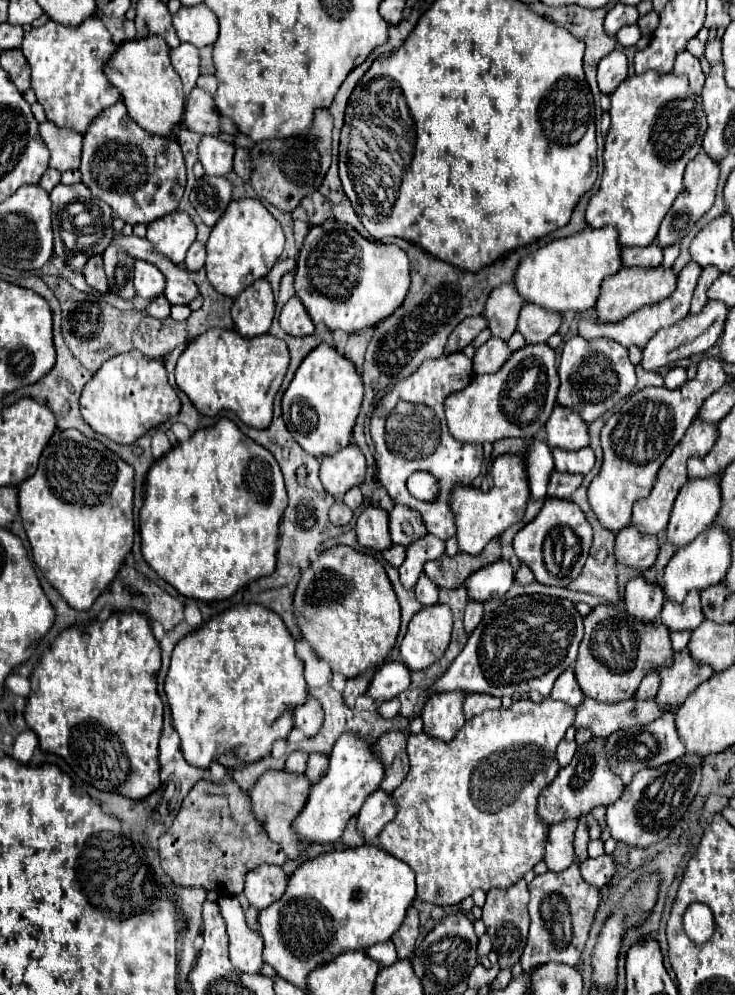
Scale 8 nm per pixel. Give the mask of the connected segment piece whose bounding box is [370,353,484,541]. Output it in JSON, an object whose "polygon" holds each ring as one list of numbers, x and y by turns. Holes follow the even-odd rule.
{"polygon":[[464,353,430,359,422,363,414,375,402,379,402,383,396,383,378,401,370,419,370,435,376,447,378,481,384,485,394,503,416,511,422,517,426,531,442,541,448,541,456,533,448,507,450,489,456,483,472,483,480,475,484,461,484,449,480,443,460,443,450,435,442,407,444,397,464,389,472,377,472,359,468,359],[416,471,434,475,438,483,438,497,434,501,420,501,408,493,406,479]]}

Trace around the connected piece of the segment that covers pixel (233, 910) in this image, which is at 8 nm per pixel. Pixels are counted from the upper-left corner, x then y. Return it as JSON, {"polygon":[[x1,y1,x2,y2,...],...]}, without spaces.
{"polygon":[[222,895,218,899,220,913,224,917,230,937,230,961,242,973,256,975,262,969,262,939,256,931,250,931,242,907,236,897]]}

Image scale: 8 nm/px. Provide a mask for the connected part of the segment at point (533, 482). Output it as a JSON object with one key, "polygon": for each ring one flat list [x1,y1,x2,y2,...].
{"polygon":[[534,437,528,443,527,457,527,474,530,488,530,499,538,501,546,497,546,483,550,473,554,471,554,463,552,463,552,451,548,449,548,445]]}

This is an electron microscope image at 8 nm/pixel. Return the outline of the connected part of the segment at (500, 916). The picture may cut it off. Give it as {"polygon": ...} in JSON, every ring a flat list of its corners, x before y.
{"polygon":[[520,879,516,885,510,889,492,889,488,891,486,905,482,907,482,921,486,925,486,935,492,939,494,951,498,955,498,965,502,969,512,969,518,965,520,955,526,947,526,937,528,937,528,885,524,879]]}

